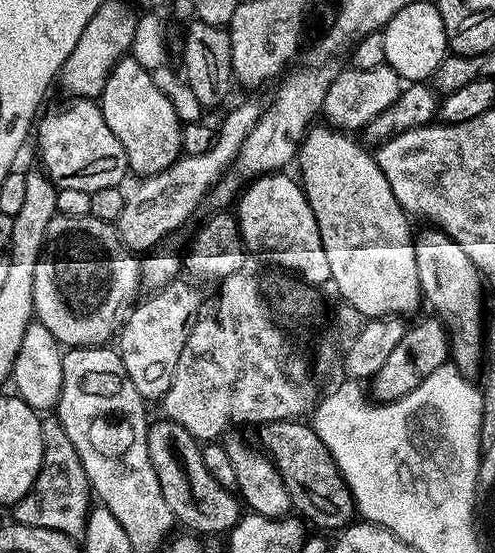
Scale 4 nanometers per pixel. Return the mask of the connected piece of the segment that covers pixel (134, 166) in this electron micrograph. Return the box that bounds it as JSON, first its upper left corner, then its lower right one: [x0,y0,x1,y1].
[101,57,183,178]

